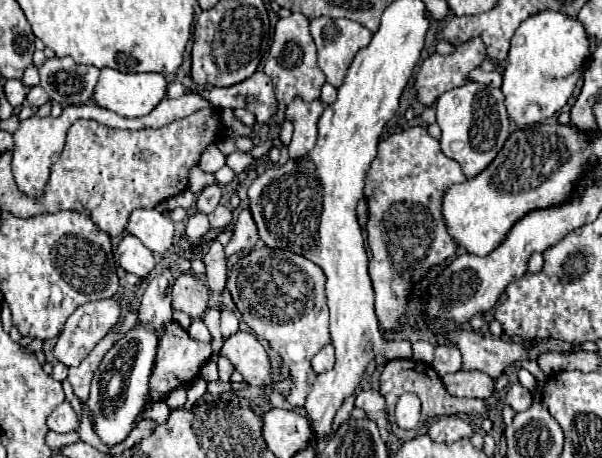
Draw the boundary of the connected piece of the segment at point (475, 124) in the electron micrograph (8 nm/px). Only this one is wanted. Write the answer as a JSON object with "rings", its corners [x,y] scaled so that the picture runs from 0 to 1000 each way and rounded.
{"rings":[[[779,177],[769,190],[736,203],[723,225],[723,242],[726,242],[726,273],[736,286],[733,325],[743,343],[756,347],[766,360],[776,391],[796,382],[826,343],[826,334],[832,330],[832,321],[846,299],[849,264],[842,255],[836,203],[829,190]]]}

